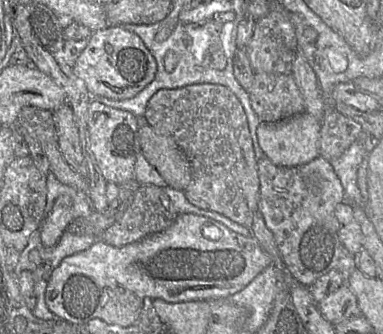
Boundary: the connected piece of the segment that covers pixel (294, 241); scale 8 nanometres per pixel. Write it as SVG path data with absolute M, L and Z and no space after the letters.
M319 155L304 165L282 167L264 156L257 160L257 170L260 182L258 213L273 234L286 272L294 281L306 287L312 286L319 277L331 270L339 271L347 281L356 268L356 258L342 245L338 236L339 222L334 212L336 206L345 201L345 194L331 163Z

